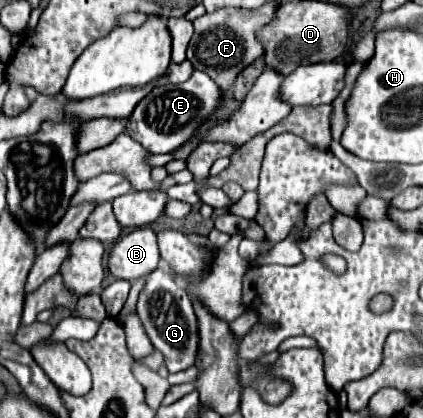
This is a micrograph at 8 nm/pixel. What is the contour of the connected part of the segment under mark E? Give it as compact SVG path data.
M193 70L191 78L181 84L167 84L153 88L131 112L125 122L125 132L139 142L151 154L167 154L185 144L191 134L203 124L203 120L215 110L221 100L221 90L217 84L199 70Z

